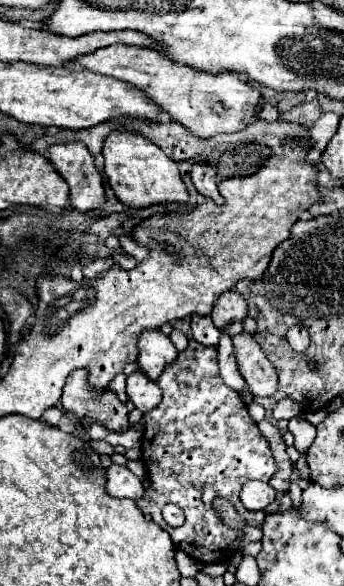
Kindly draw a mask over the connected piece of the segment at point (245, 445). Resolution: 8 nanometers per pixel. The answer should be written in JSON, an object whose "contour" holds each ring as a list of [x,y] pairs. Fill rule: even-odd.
{"contour":[[[190,339],[188,349],[182,351],[174,363],[170,363],[160,379],[158,379],[158,387],[164,393],[162,403],[148,411],[148,415],[144,415],[144,439],[142,439],[142,463],[148,471],[148,483],[150,489],[144,491],[144,497],[138,499],[138,507],[144,513],[152,515],[152,521],[158,523],[164,531],[170,533],[174,547],[178,551],[188,553],[192,559],[202,561],[202,565],[210,563],[220,563],[220,561],[228,561],[238,547],[232,547],[234,543],[240,543],[240,533],[236,529],[226,527],[218,517],[216,511],[212,509],[212,501],[216,497],[224,497],[228,499],[236,511],[248,521],[248,525],[254,527],[262,527],[266,513],[264,511],[246,511],[246,507],[242,507],[240,503],[240,489],[246,481],[250,479],[258,479],[258,481],[270,481],[270,477],[276,473],[276,463],[272,459],[268,441],[260,435],[258,425],[250,419],[246,403],[240,399],[240,395],[230,389],[218,371],[218,357],[216,357],[216,349],[214,347],[204,347],[200,343],[196,343],[194,339]],[[166,503],[176,503],[184,515],[186,521],[182,527],[174,529],[168,527],[166,521],[162,519],[162,507]]]}

